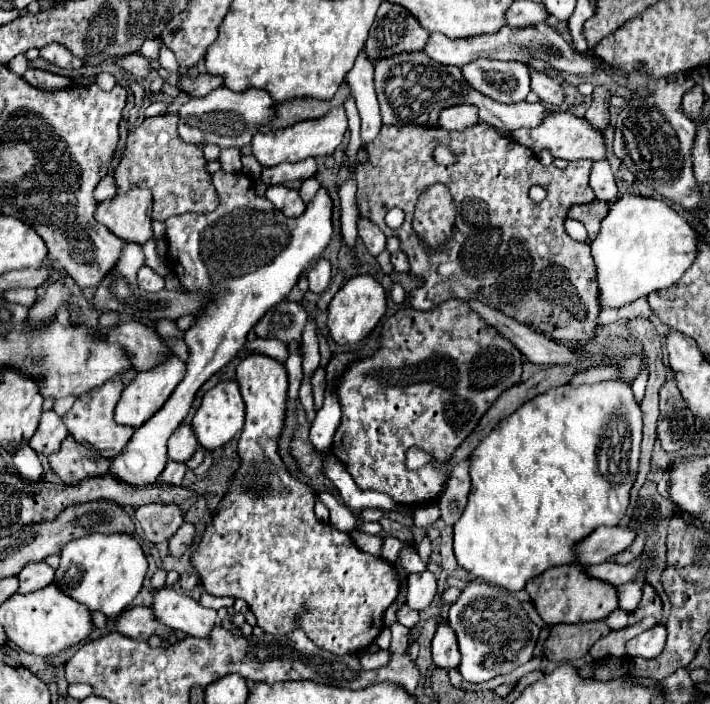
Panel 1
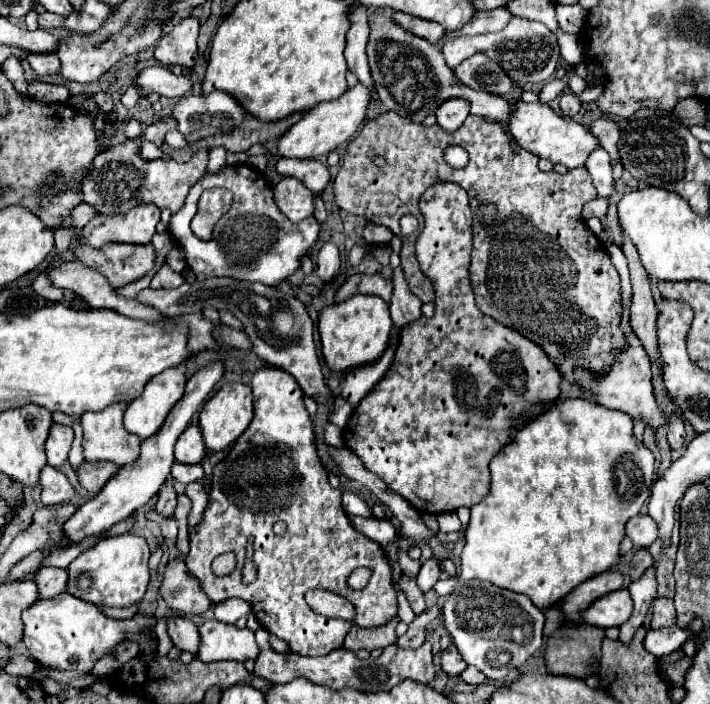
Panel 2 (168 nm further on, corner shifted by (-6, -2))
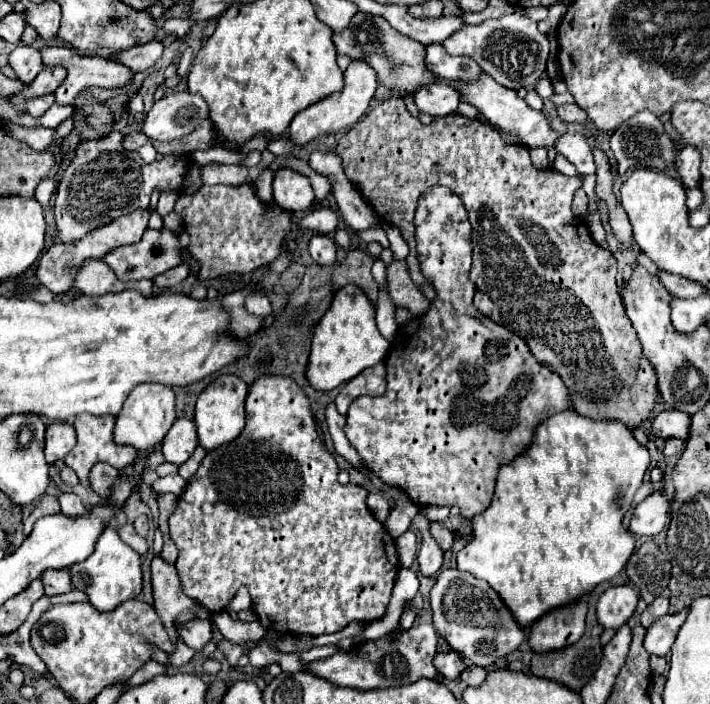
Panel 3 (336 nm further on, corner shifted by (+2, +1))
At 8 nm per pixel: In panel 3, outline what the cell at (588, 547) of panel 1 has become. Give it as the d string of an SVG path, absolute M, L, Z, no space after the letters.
M663 493L645 497L645 501L641 501L635 507L635 513L631 517L631 533L639 535L639 537L659 535L667 521L669 501L671 501L671 497L665 497Z

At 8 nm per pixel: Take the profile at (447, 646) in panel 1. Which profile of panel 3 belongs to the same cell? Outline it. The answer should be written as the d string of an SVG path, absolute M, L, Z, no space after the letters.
M449 651L449 653L437 653L435 659L433 659L433 665L447 679L457 679L459 673L465 669L465 663L453 651Z

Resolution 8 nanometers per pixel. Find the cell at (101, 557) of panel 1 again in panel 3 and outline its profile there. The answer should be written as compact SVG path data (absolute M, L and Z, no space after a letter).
M105 529L99 537L95 551L81 563L69 567L73 587L89 595L89 603L99 611L111 611L123 601L135 599L141 593L141 557L121 541L119 533Z

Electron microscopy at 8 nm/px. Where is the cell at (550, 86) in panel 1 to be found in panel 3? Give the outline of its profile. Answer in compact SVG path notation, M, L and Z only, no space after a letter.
M571 103L571 105L559 105L559 107L557 107L557 113L559 113L559 117L561 117L565 123L573 123L573 121L581 123L581 121L587 119L585 111L583 111L577 103Z

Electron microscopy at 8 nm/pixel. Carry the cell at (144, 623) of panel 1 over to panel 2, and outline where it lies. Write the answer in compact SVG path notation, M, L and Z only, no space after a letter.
M169 616L169 636L181 652L191 652L193 656L197 656L199 644L201 644L197 624L181 616Z

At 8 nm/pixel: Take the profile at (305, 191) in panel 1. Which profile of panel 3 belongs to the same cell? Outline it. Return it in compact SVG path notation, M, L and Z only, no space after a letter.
M319 207L319 209L311 209L311 211L301 219L299 225L301 225L303 229L311 229L311 231L317 231L317 233L327 235L327 233L335 231L337 223L339 223L339 217L337 217L335 211L325 209L325 207Z

